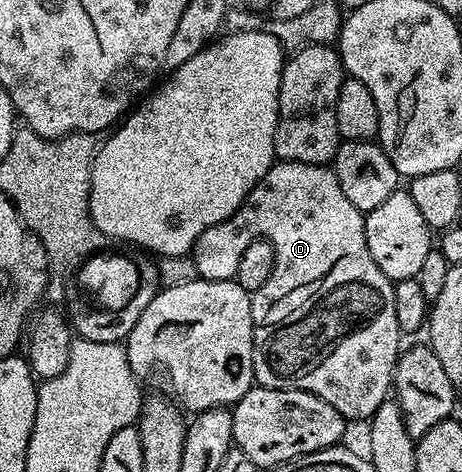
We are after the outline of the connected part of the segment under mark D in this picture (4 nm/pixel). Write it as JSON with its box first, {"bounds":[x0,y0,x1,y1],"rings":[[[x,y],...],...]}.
{"bounds":[189,162,401,420],"rings":[[[276,162],[267,171],[262,183],[259,183],[247,194],[246,199],[230,217],[205,229],[201,237],[197,237],[195,246],[190,252],[189,258],[197,265],[197,273],[200,279],[234,279],[237,273],[237,261],[241,261],[241,253],[245,253],[246,247],[254,239],[267,239],[275,250],[275,264],[273,273],[269,273],[269,281],[261,285],[251,296],[251,308],[253,309],[253,325],[255,326],[255,336],[253,337],[253,369],[255,370],[255,383],[261,387],[269,389],[281,389],[282,391],[308,391],[310,395],[321,397],[337,413],[341,413],[344,420],[363,419],[370,420],[371,414],[384,401],[389,398],[389,392],[393,387],[395,378],[395,362],[401,354],[399,339],[401,332],[397,325],[397,313],[393,309],[393,280],[385,277],[381,269],[377,269],[377,261],[373,261],[373,253],[369,253],[369,245],[365,241],[365,225],[363,220],[364,212],[358,211],[341,193],[341,185],[337,185],[337,177],[330,166],[318,163],[285,163]]]}

